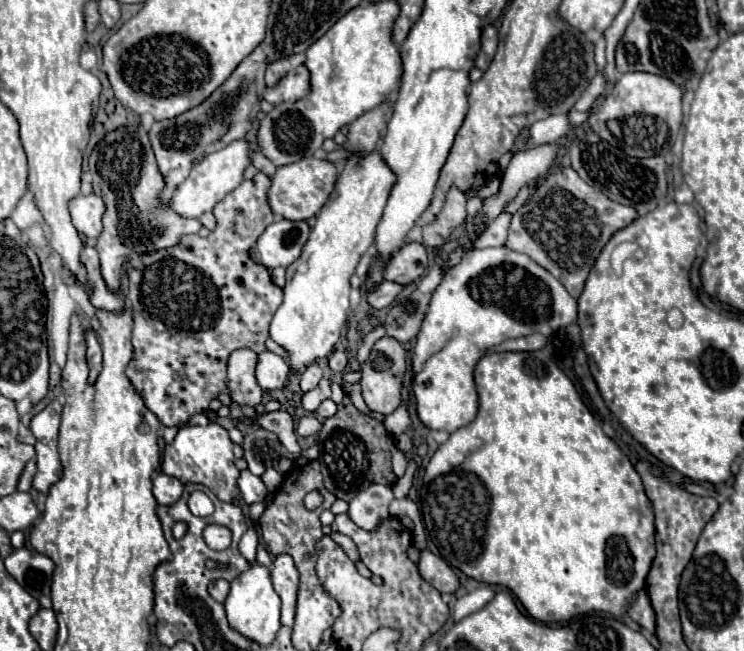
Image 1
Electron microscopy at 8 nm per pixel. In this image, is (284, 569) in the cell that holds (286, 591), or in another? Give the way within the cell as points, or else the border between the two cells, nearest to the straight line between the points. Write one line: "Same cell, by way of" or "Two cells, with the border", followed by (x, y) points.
Same cell, by way of (282, 581)

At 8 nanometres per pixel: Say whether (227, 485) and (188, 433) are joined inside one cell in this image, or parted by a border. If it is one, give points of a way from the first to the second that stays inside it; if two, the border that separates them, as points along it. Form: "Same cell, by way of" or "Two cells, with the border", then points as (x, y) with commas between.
Same cell, by way of (227, 488), (212, 480), (210, 457), (200, 454), (185, 444)

